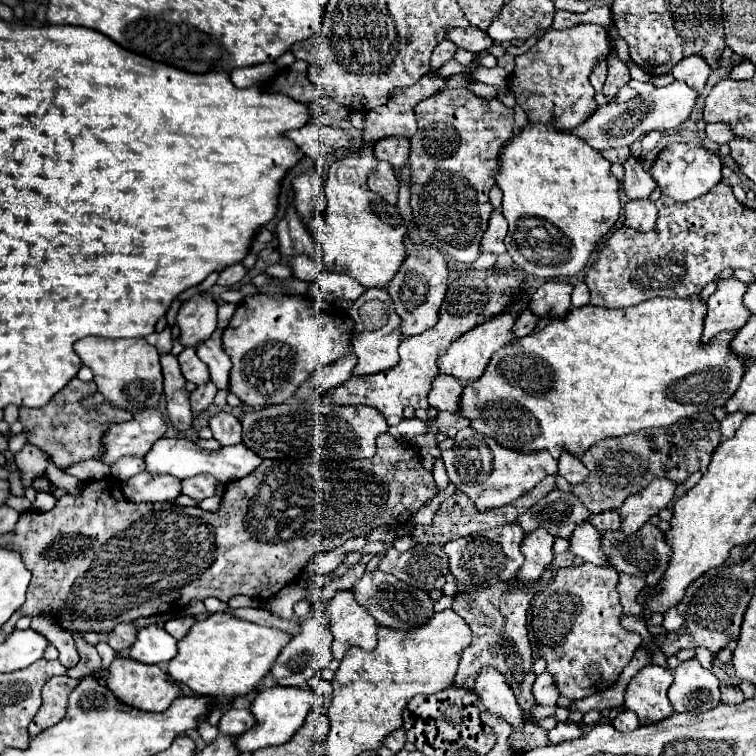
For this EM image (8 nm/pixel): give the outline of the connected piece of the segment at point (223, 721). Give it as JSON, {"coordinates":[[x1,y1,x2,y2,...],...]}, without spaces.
{"coordinates":[[238,708,224,710,224,714,218,722,220,734,226,734,226,736,240,736,242,732,246,732,252,726,254,726,254,718,252,718,250,710,238,710]]}

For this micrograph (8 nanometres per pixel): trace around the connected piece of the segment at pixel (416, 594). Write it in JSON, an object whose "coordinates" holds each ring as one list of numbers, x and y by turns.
{"coordinates":[[380,570,364,572,364,576,352,586,352,594,356,602,364,606,378,620,378,624,398,628,398,630,412,630,416,626,422,626,434,614,432,610,434,602,428,598,424,590,414,590,408,584,400,582,396,576,380,572]]}

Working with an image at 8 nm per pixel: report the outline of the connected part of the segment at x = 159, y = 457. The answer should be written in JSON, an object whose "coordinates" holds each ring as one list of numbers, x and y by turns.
{"coordinates":[[160,438,144,454,146,472,170,474,170,476,176,476,180,480,190,478,190,476,198,476,198,474,210,474,210,476,214,476,222,484,228,484,230,480,240,480,240,478,252,474,252,470,258,468,260,462,262,460,254,452,250,452,244,444,236,444,236,446,212,452,212,450,204,450,198,444,194,444,190,440,184,440,184,438]]}

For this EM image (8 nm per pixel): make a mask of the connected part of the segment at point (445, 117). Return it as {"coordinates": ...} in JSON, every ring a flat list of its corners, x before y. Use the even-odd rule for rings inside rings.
{"coordinates":[[454,88,454,92,440,90,436,96,422,100,416,104,414,114,418,132,410,140,410,206,418,236,454,260,472,264,480,254,478,242,492,212,488,192,498,170,496,154,514,130,512,108,506,108,498,98,478,98,468,88],[452,146,454,150,450,152]]}

